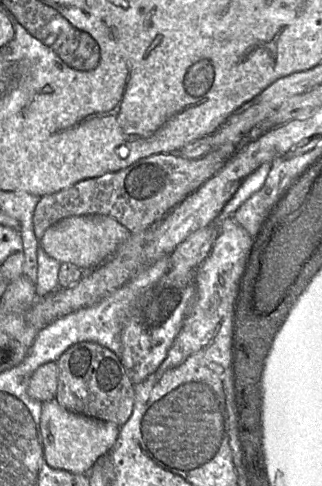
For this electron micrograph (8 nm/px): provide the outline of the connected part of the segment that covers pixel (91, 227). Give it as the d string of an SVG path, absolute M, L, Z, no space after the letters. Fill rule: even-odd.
M72 216L49 227L39 240L39 246L60 264L72 263L87 272L113 256L130 235L130 231L124 225L110 216Z

